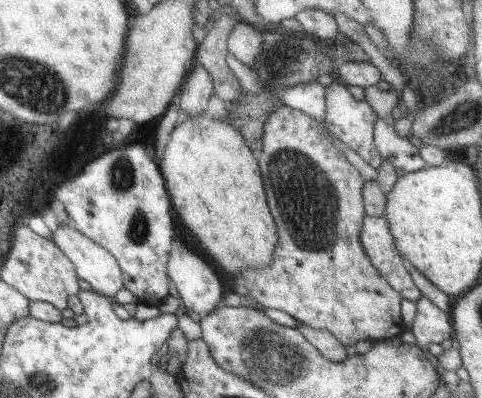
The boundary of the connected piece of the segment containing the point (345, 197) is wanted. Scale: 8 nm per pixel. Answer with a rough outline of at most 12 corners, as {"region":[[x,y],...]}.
{"region":[[269,111],[279,241],[252,304],[345,346],[400,337],[358,236],[366,179],[325,122]]}

